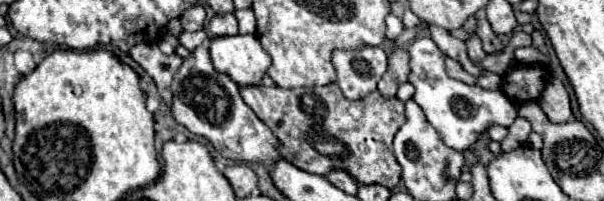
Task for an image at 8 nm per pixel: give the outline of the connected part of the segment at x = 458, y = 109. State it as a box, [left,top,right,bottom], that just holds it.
[409,38,517,150]

